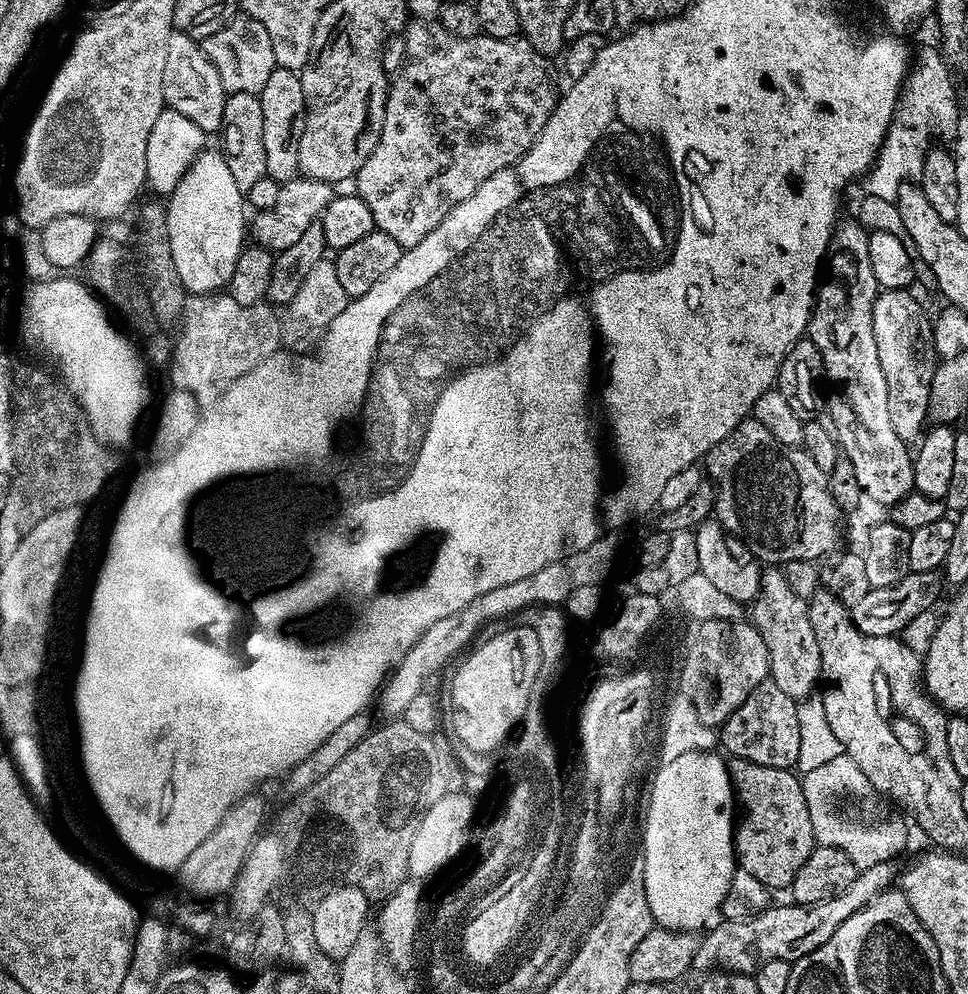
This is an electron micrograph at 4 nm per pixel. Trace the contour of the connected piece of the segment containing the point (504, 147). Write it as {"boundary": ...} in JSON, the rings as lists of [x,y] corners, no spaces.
{"boundary":[[[412,22],[405,27],[402,33],[404,65],[401,66],[397,76],[391,77],[380,137],[370,158],[366,158],[366,162],[357,170],[354,177],[355,195],[359,196],[361,202],[366,206],[366,210],[372,215],[373,225],[379,231],[388,234],[390,238],[394,238],[394,242],[402,250],[418,246],[418,242],[422,242],[422,238],[426,238],[426,234],[430,234],[430,230],[437,228],[442,222],[442,218],[446,218],[446,214],[450,214],[450,210],[454,210],[454,206],[466,202],[466,198],[470,198],[470,194],[474,194],[474,190],[478,190],[478,186],[482,186],[482,182],[486,182],[486,178],[498,174],[498,170],[508,168],[521,160],[526,154],[526,150],[530,150],[532,143],[539,138],[540,131],[546,126],[550,114],[556,108],[558,99],[556,80],[552,77],[551,66],[548,65],[551,64],[549,57],[534,50],[534,46],[530,46],[528,40],[523,38],[490,38],[483,34],[458,40],[449,38],[437,31],[435,27],[433,28],[424,22]]]}

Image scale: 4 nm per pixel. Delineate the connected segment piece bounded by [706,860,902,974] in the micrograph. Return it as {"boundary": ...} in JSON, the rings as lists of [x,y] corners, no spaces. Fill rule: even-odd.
{"boundary":[[[887,860],[863,869],[862,874],[856,877],[856,885],[849,892],[825,904],[791,906],[792,908],[772,906],[762,916],[721,922],[707,933],[707,951],[708,948],[712,951],[712,960],[720,967],[717,969],[741,974],[756,974],[770,962],[799,962],[803,956],[804,959],[811,957],[813,952],[817,952],[823,944],[834,938],[836,931],[849,918],[883,896],[895,885],[892,884],[895,880],[897,883],[902,872],[898,865],[896,860]]]}

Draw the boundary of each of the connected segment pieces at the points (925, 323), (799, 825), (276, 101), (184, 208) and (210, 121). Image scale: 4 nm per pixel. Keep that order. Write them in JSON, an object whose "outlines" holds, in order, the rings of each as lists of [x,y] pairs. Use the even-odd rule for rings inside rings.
{"outlines":[[[[908,290],[881,291],[874,310],[874,332],[878,338],[882,370],[886,370],[886,382],[890,386],[890,410],[894,414],[894,430],[898,430],[901,441],[904,442],[912,439],[915,441],[925,431],[924,419],[929,419],[930,416],[932,383],[938,367],[932,337],[933,317],[928,317],[919,298],[911,296],[912,294]]],[[[733,759],[732,782],[738,800],[744,803],[744,817],[734,828],[738,864],[769,889],[791,889],[796,875],[818,847],[815,822],[799,775],[791,768],[758,766],[749,760]]],[[[276,67],[266,78],[266,86],[259,92],[262,106],[262,147],[266,150],[266,175],[277,184],[298,176],[298,142],[304,125],[304,99],[302,82],[297,73]]],[[[205,150],[196,157],[182,182],[167,197],[166,207],[168,231],[174,234],[175,247],[192,248],[193,254],[200,256],[210,271],[216,272],[220,286],[227,285],[240,249],[246,244],[246,200],[238,186],[234,186],[234,178],[219,151]]],[[[173,31],[166,42],[166,67],[162,73],[164,107],[174,110],[182,118],[190,118],[206,134],[219,133],[222,126],[225,90],[218,82],[218,72],[208,61],[203,47],[186,34]]]]}

